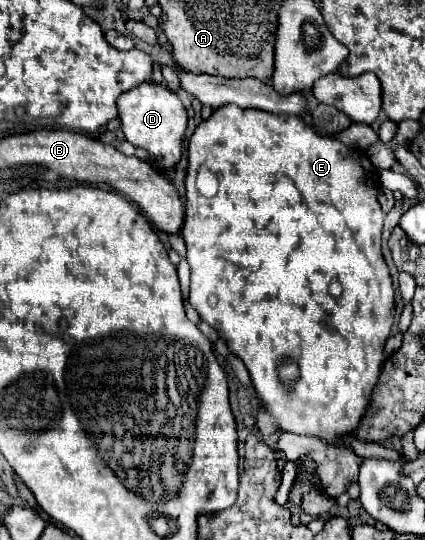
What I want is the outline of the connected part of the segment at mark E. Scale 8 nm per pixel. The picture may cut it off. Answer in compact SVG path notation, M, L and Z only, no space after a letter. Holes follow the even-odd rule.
M226 104L226 106L218 108L218 110L214 110L214 114L212 114L208 120L204 120L204 122L196 128L196 132L192 134L192 138L190 138L190 148L188 148L188 150L190 150L190 154L188 154L188 160L190 160L190 162L188 162L188 174L186 174L186 222L184 222L184 228L182 228L182 236L184 236L186 248L188 248L188 256L186 256L186 258L188 258L188 264L190 264L190 304L192 304L192 308L198 312L198 316L200 316L204 322L208 322L216 332L220 332L222 340L228 344L228 348L232 350L232 354L236 354L236 356L244 362L244 366L248 368L252 386L254 386L254 390L256 390L256 398L258 398L260 408L262 408L262 410L258 412L258 416L256 416L256 426L258 426L258 430L260 430L264 436L270 436L270 434L274 434L274 430L280 430L280 432L294 432L294 434L302 434L302 436L316 436L316 438L320 438L320 440L326 442L326 444L336 444L336 442L340 442L342 438L346 438L346 436L350 436L350 434L354 434L354 432L358 430L358 424L360 424L362 416L366 414L366 408L368 408L368 404L370 404L370 394L372 394L372 390L374 390L374 386L376 386L376 382L378 382L382 364L384 364L384 360L386 360L386 356L384 356L384 344L386 344L386 340L388 340L388 336L390 336L390 332L392 332L392 326L394 326L394 322L396 322L396 314L394 314L394 308L396 308L396 304L394 304L394 286L392 286L390 270L388 270L388 266L386 266L386 262L384 262L384 258L382 258L382 248L380 248L380 234L382 234L384 212L380 210L380 204L378 204L378 200L376 200L378 170L370 164L370 160L366 158L364 152L352 150L352 148L348 148L348 152L346 152L346 146L344 146L342 142L338 142L338 140L334 140L334 138L320 136L312 126L304 124L298 116L270 114L270 112L264 112L264 110L242 110L242 108L238 108L236 104ZM200 166L206 166L210 172L214 172L214 174L218 176L220 190L218 190L218 194L216 194L214 198L204 198L204 196L196 190L196 174L198 174ZM332 280L338 280L338 282L344 286L344 292L342 292L340 298L332 298L332 296L328 294L328 284L330 284ZM288 364L296 364L296 368L298 368L294 378L286 378L286 376L282 374L282 368L286 368Z

